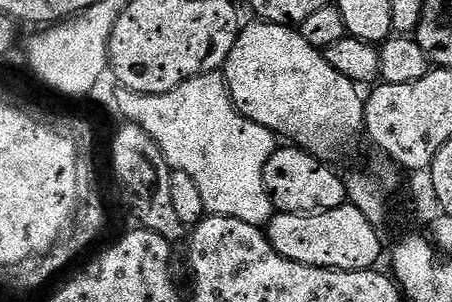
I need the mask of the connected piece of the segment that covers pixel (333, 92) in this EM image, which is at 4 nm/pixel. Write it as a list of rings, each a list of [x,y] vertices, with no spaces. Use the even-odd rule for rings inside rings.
[[[254,22],[255,24],[251,24],[248,26],[240,27],[239,37],[237,38],[237,42],[233,42],[233,50],[229,50],[229,58],[227,59],[227,63],[223,65],[221,71],[227,82],[227,89],[229,90],[229,94],[231,95],[231,101],[235,104],[235,108],[239,113],[242,114],[247,120],[252,120],[253,122],[257,122],[257,126],[265,126],[265,130],[269,130],[270,132],[274,132],[276,137],[285,139],[284,141],[290,142],[294,147],[303,149],[304,152],[308,152],[310,156],[316,156],[318,160],[324,162],[336,162],[335,160],[343,160],[346,156],[351,156],[355,152],[355,147],[359,144],[359,136],[361,140],[361,133],[364,131],[363,127],[363,105],[365,103],[364,93],[361,91],[360,85],[354,84],[349,78],[345,78],[345,74],[340,74],[339,71],[333,70],[333,66],[329,66],[329,62],[327,61],[326,55],[320,49],[314,48],[313,46],[309,46],[309,42],[305,42],[305,38],[301,38],[301,34],[291,26],[286,24],[268,24],[266,22]]]

